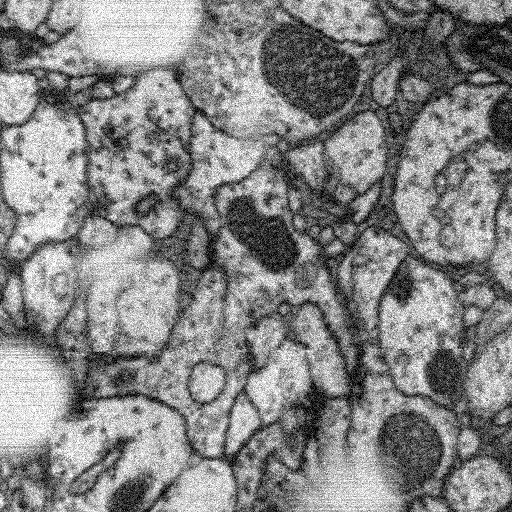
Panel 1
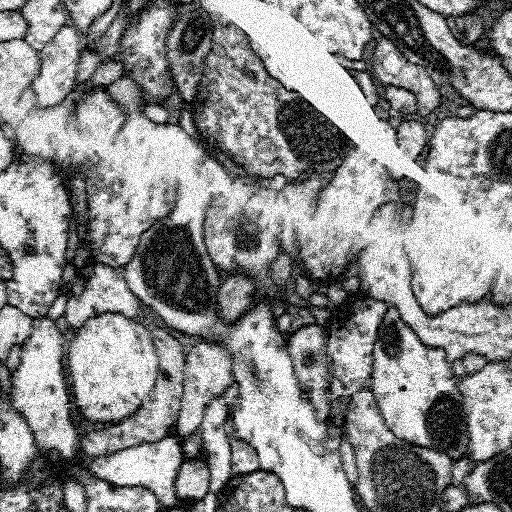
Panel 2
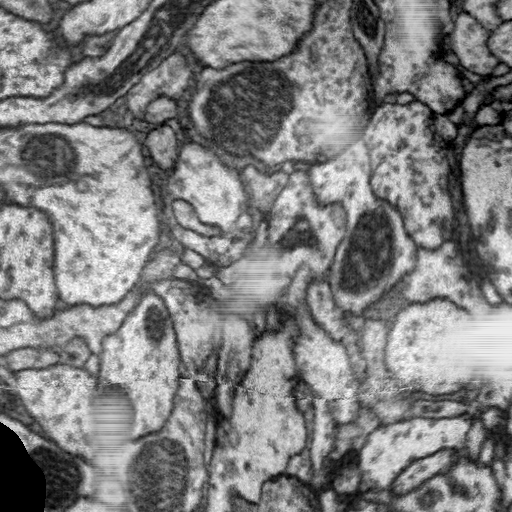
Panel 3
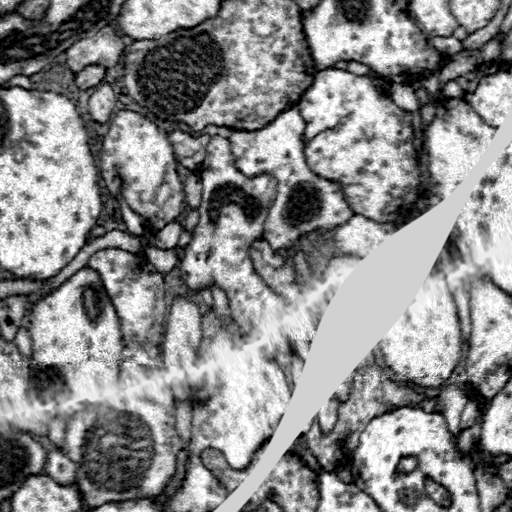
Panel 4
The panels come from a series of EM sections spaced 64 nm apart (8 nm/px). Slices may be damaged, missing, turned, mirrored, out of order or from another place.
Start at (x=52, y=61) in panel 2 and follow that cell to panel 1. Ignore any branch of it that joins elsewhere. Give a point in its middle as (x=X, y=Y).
(x=67, y=11)

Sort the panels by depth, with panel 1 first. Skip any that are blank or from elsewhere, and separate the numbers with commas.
1, 4, 3, 2

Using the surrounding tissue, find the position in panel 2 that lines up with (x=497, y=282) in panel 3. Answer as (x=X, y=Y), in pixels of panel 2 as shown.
(x=54, y=294)

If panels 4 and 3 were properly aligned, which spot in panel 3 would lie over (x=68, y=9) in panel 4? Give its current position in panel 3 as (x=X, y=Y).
(x=130, y=45)

